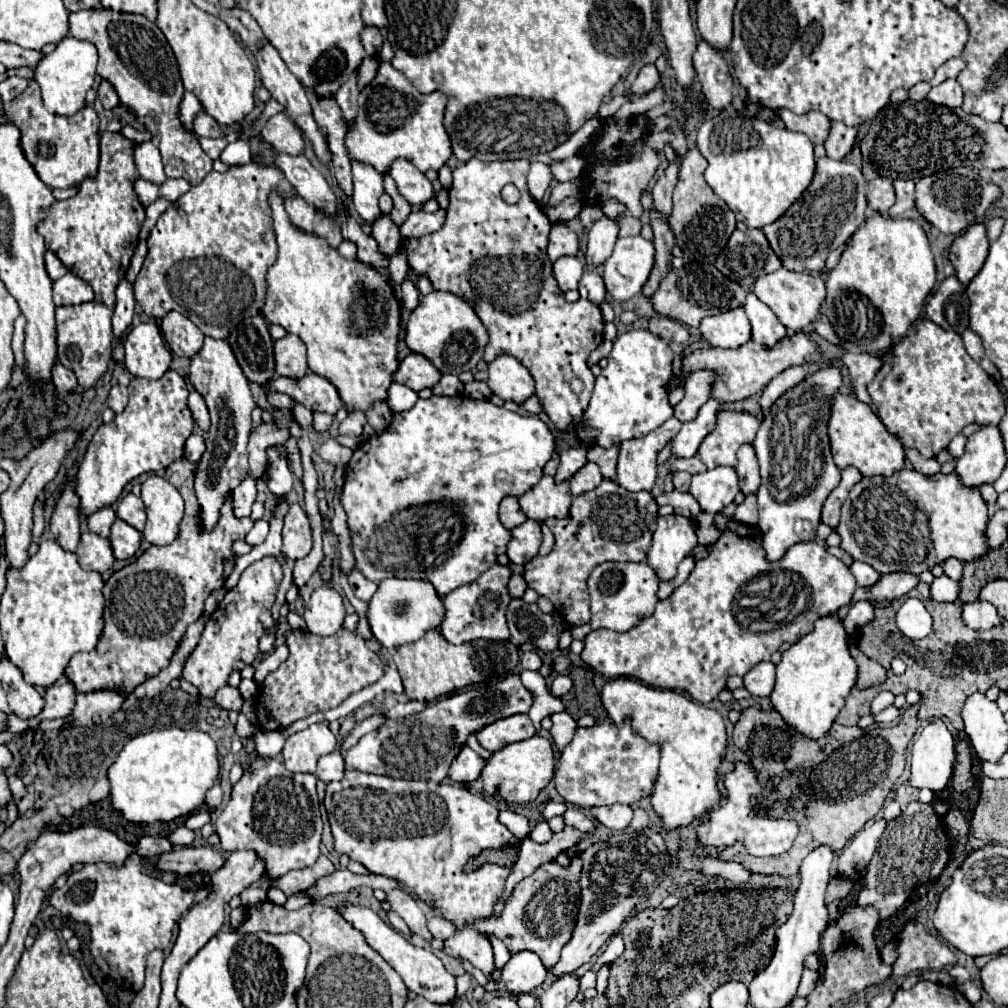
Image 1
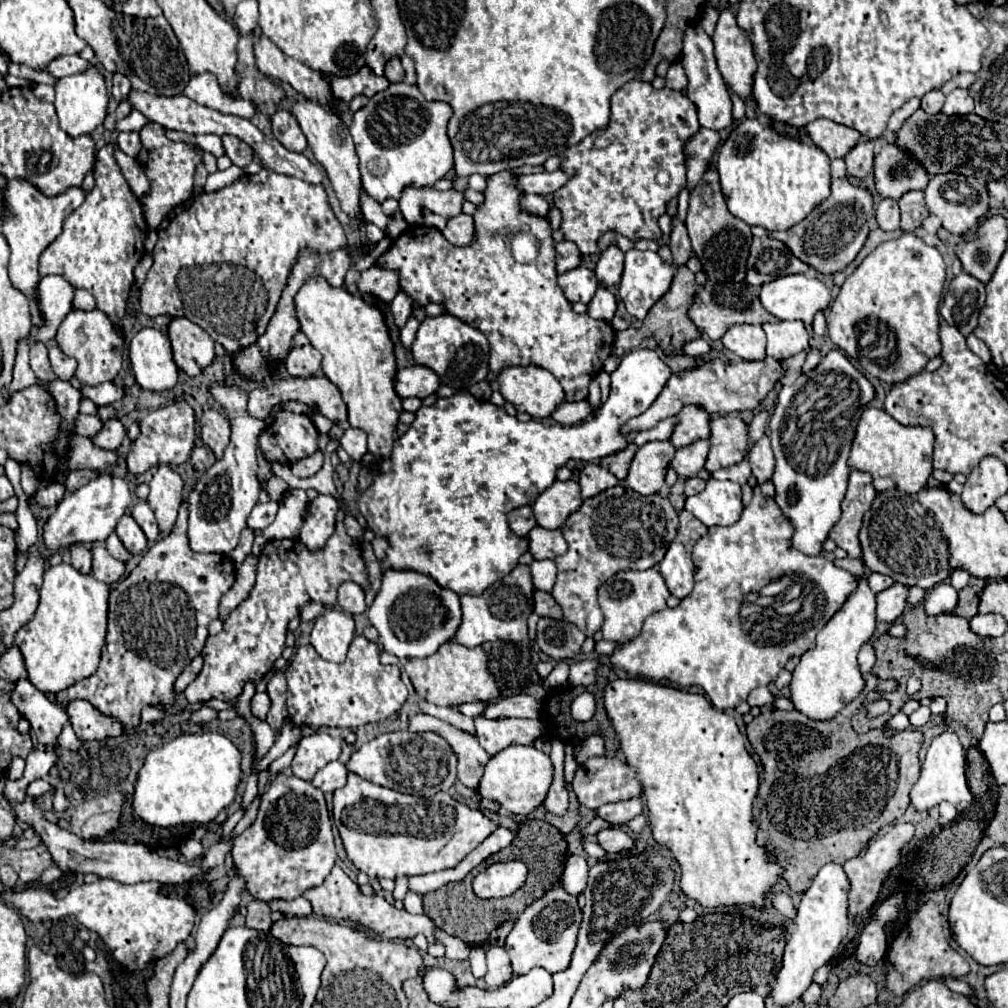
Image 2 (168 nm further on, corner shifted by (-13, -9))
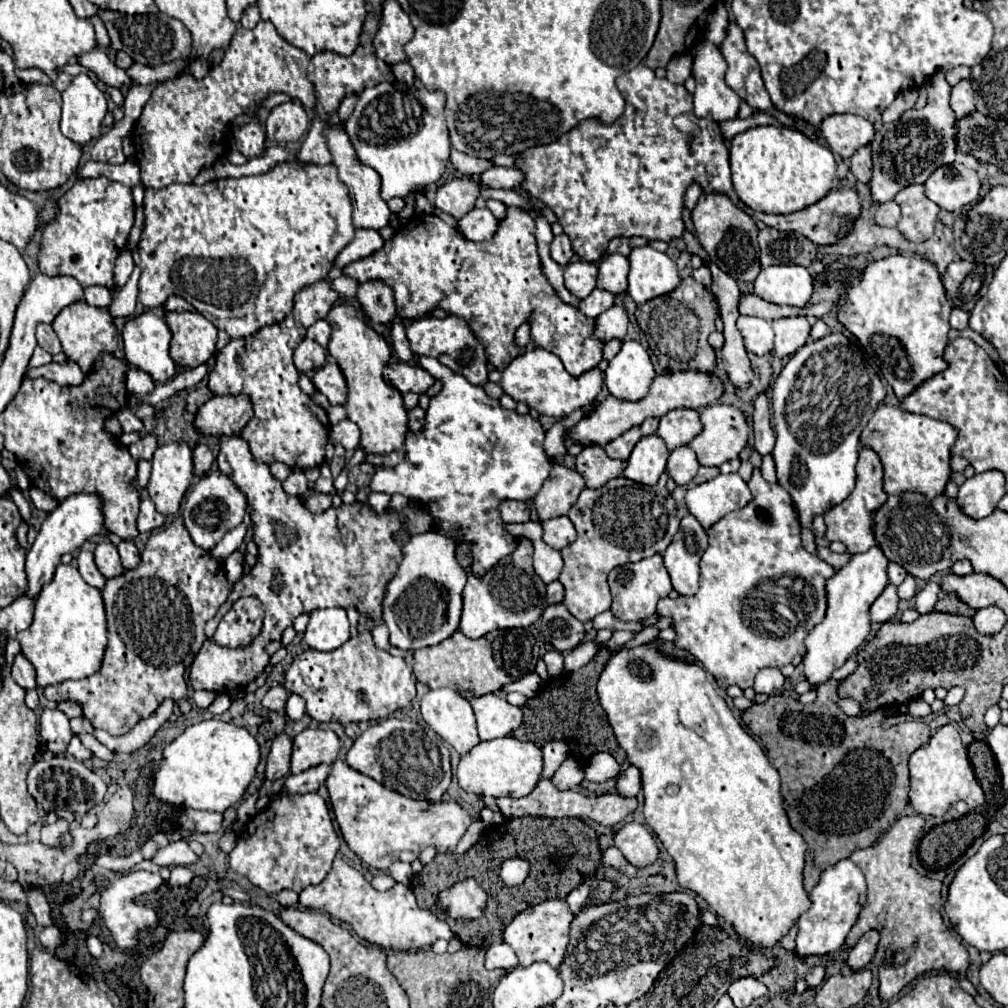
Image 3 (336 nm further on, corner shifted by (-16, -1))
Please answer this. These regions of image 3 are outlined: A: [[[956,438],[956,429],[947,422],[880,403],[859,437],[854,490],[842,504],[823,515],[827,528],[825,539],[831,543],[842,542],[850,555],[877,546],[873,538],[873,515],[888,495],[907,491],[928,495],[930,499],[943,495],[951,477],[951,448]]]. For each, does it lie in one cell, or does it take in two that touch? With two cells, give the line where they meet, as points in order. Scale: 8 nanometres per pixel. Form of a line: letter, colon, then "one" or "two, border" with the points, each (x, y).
A: two, border (860, 447), (871, 449), (879, 458), (882, 466), (882, 489), (887, 495)

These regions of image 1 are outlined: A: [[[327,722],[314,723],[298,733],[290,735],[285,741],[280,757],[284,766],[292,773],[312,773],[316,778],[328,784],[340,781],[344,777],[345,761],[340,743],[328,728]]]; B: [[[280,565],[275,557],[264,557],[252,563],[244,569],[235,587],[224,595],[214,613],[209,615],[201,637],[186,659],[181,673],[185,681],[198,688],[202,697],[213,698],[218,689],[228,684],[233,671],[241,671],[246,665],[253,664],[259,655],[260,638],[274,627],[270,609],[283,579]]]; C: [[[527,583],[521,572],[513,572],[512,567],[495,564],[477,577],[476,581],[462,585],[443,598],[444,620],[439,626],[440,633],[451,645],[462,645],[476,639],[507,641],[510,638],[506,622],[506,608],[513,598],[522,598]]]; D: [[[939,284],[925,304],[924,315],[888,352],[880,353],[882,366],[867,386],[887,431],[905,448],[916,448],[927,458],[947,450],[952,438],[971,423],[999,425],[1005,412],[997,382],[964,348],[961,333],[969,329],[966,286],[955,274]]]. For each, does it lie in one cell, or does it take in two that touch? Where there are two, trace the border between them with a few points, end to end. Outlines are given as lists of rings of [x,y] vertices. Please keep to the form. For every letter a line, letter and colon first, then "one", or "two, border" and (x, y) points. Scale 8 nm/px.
A: two, border (339, 747), (328, 754), (324, 754), (316, 762), (313, 773)
B: one
C: two, border (513, 572), (506, 583), (506, 589), (513, 597)
D: two, border (924, 315), (946, 330), (960, 334)

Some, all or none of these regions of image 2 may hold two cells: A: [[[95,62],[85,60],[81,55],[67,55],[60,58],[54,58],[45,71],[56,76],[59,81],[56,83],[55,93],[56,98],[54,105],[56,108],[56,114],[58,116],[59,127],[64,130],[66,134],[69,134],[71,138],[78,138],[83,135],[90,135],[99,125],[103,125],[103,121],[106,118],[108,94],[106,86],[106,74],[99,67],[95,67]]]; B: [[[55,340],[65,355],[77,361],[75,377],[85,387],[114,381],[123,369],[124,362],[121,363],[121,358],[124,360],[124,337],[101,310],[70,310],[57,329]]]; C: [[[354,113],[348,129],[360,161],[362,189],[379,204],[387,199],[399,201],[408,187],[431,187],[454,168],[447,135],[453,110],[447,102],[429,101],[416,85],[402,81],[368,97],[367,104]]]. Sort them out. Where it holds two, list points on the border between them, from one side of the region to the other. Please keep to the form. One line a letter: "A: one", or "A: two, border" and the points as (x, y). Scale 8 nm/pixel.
A: two, border (95, 67), (87, 67), (79, 73), (65, 75), (59, 79)
B: one
C: one

